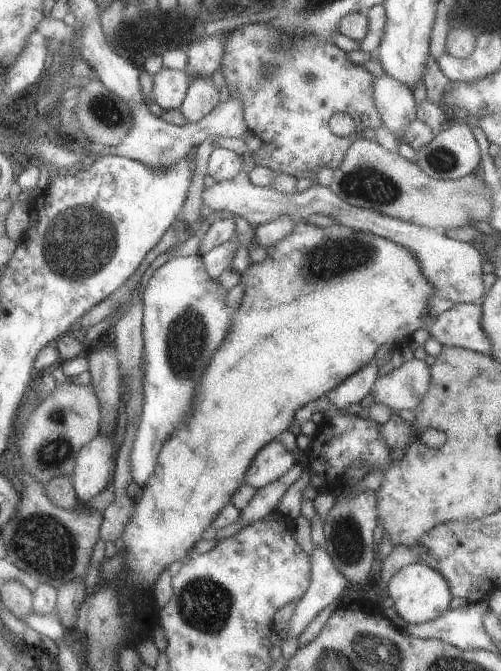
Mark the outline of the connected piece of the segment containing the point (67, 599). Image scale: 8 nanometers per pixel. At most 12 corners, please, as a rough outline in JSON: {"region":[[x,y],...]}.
{"region":[[83,579],[56,589],[54,609],[64,634],[74,624],[84,595]]}

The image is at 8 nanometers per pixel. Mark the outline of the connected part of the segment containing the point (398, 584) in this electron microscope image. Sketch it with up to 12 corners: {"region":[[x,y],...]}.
{"region":[[419,563],[382,587],[397,616],[432,621],[451,607],[445,579]]}

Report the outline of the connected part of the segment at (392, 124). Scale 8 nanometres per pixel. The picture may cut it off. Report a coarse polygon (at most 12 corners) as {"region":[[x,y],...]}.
{"region":[[384,73],[372,80],[380,122],[401,131],[416,118],[412,91]]}

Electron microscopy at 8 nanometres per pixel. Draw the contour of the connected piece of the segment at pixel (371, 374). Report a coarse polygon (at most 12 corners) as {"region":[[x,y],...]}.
{"region":[[373,358],[324,394],[337,411],[370,392],[377,370]]}

